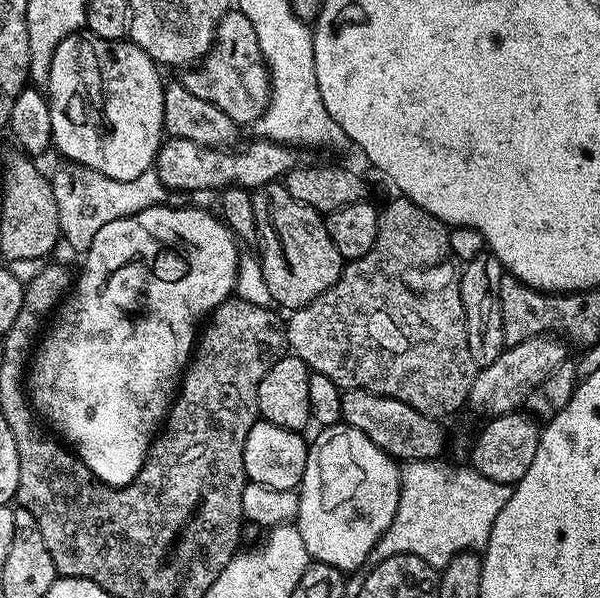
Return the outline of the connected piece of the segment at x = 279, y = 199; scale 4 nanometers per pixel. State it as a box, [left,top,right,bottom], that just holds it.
[251,182,345,309]

